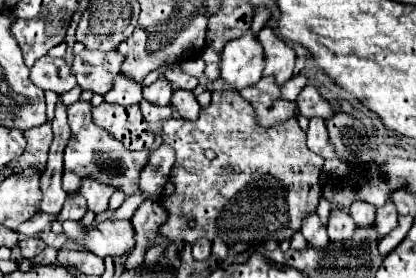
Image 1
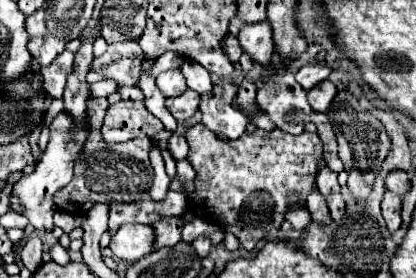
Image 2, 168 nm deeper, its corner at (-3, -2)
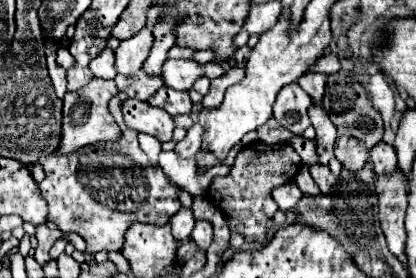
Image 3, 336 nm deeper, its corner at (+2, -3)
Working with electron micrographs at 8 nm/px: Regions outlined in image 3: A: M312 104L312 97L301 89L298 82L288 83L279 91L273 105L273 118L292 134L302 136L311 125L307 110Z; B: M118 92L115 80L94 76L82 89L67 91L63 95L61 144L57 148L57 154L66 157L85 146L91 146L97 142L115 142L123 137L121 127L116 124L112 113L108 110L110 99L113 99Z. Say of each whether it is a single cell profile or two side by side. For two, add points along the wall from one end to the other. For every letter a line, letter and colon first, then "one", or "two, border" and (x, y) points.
A: one
B: one

